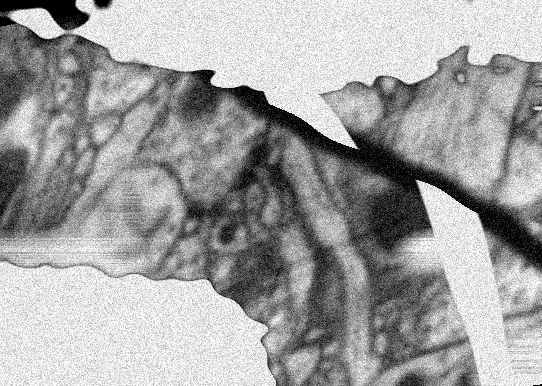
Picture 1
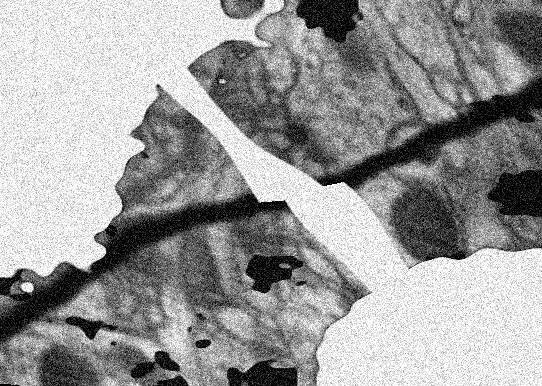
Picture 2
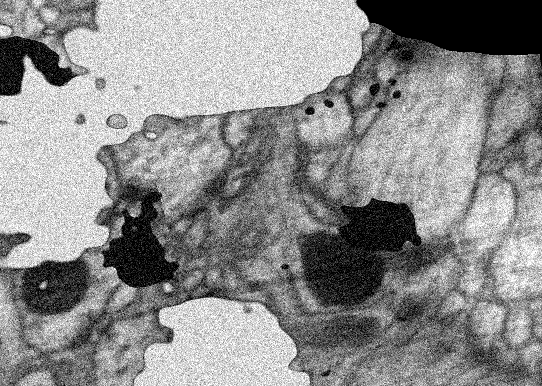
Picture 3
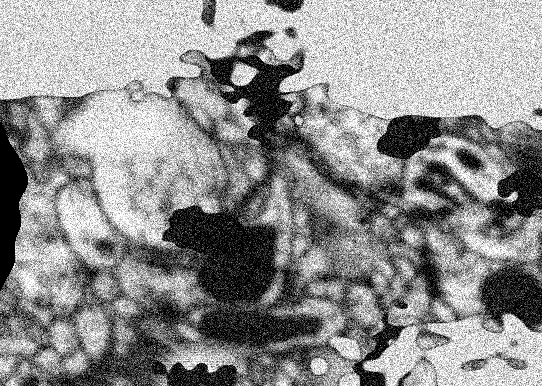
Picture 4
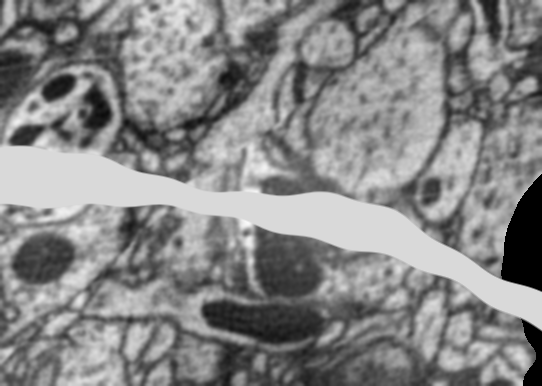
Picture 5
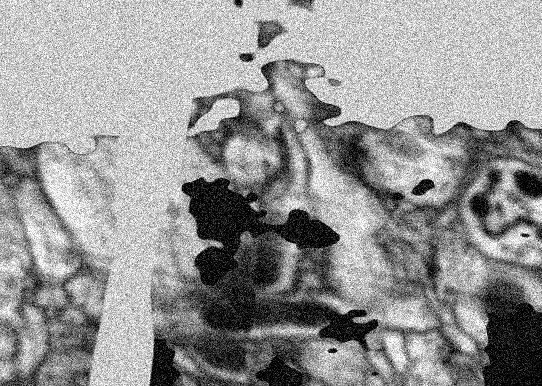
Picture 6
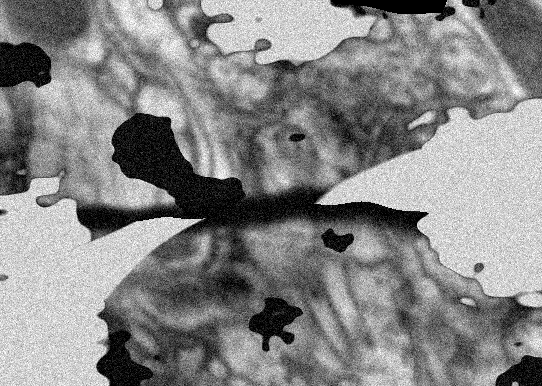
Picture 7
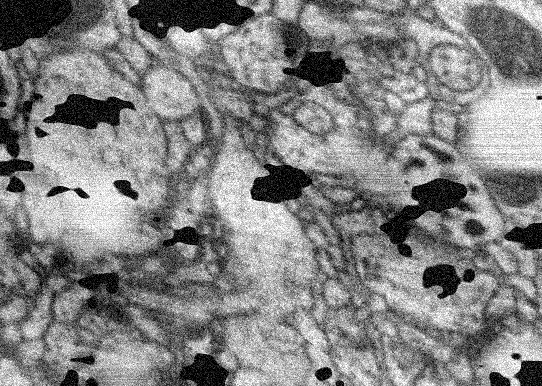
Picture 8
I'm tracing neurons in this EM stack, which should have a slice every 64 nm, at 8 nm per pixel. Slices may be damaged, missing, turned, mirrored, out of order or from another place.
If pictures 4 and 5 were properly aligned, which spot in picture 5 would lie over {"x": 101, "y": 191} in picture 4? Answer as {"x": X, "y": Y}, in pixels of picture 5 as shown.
{"x": 438, "y": 125}

